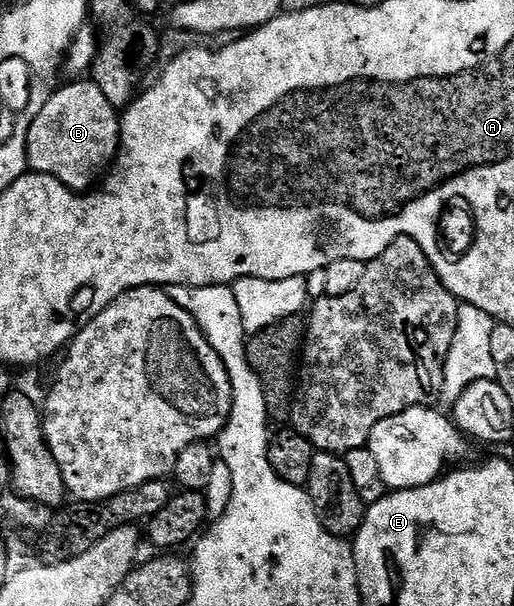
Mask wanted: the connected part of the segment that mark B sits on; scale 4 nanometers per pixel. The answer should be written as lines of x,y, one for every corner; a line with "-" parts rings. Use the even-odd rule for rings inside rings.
79,78
75,84
67,84
59,88
39,108
39,113
31,116
31,125
27,135
27,166
32,172
49,174
57,178
57,182
80,194
94,189
101,177
115,163
119,155
119,121
120,113
101,94
101,86
97,86
90,78

